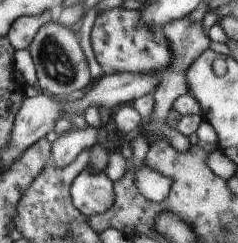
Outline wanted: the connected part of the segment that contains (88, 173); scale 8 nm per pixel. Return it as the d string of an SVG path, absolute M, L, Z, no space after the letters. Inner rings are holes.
M86 165L86 167L78 173L78 177L72 181L69 192L76 209L87 218L106 213L106 211L114 205L115 191L113 181L110 180L104 171L102 171L102 173L92 171L92 167L88 167L88 165Z

